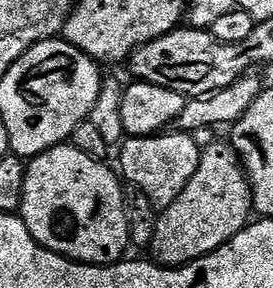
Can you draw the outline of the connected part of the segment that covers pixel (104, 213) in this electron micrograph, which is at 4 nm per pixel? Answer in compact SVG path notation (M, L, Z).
M67 142L27 164L21 219L42 248L81 264L100 266L118 264L128 255L131 235L125 188L120 177L107 166Z

